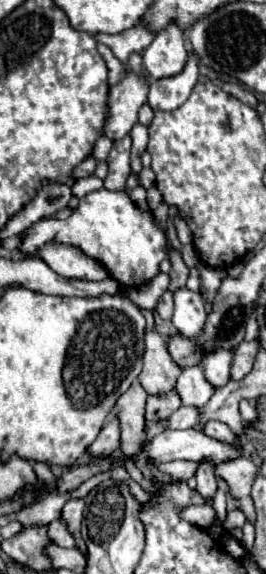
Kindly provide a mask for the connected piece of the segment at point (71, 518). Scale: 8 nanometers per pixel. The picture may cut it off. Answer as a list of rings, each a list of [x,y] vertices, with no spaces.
[[[74,498],[74,500],[66,502],[64,508],[62,508],[62,520],[64,520],[64,524],[66,524],[66,530],[74,536],[78,550],[86,556],[86,544],[84,544],[84,540],[82,540],[82,536],[80,536],[82,508],[84,508],[84,498]]]

